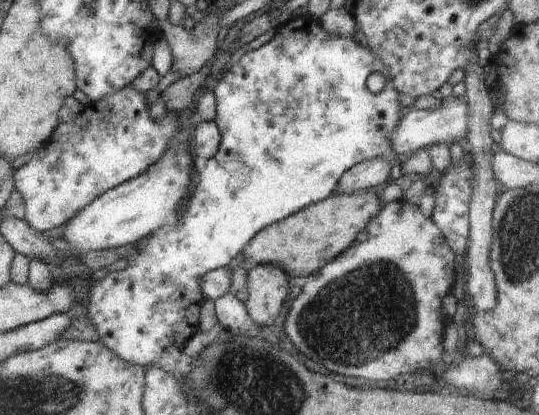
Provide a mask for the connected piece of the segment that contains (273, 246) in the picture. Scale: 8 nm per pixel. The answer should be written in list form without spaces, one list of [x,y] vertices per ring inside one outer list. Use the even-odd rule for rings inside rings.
[[[377,191],[332,194],[278,223],[265,227],[249,241],[242,252],[246,260],[254,266],[273,265],[281,269],[287,277],[307,277],[322,269],[362,238],[365,227],[378,215],[381,205]]]

